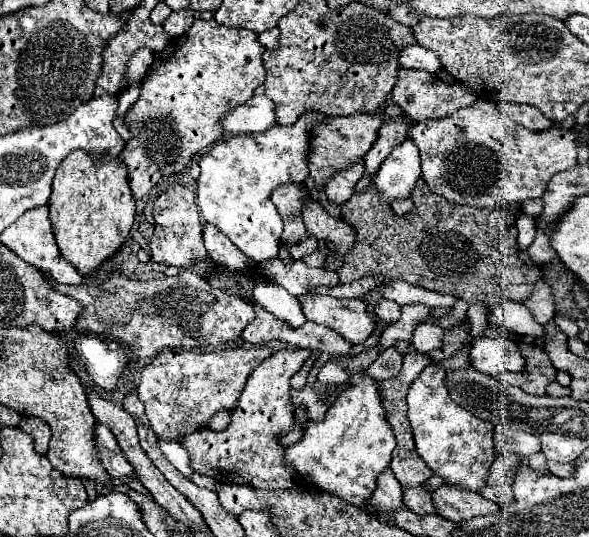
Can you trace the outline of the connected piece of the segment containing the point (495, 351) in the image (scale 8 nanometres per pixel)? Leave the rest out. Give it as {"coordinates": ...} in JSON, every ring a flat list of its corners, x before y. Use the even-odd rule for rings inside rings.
{"coordinates":[[487,337,472,342,471,360,479,372,501,374,501,372,521,372,525,369,525,359,517,344,507,338]]}

